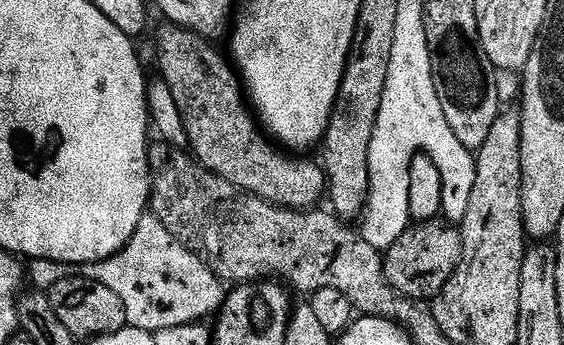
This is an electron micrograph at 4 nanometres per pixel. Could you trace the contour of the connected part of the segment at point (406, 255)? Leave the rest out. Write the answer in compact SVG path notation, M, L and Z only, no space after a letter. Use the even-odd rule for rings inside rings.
M443 219L412 224L389 246L383 258L383 274L391 286L420 303L430 302L449 283L457 271L463 254L463 235L454 224Z

